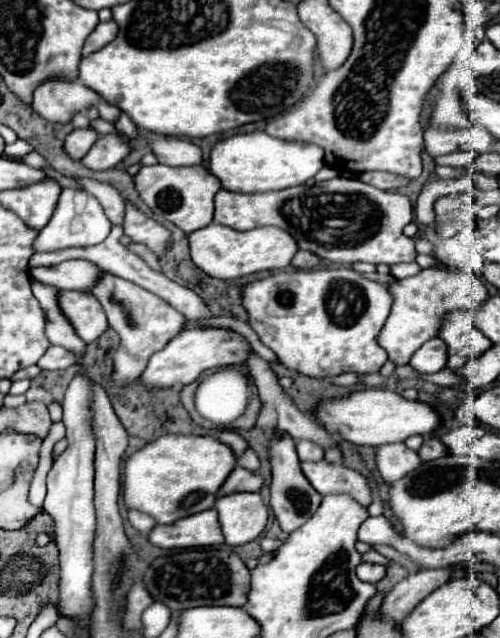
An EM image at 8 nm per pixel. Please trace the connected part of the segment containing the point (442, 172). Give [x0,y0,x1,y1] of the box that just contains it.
[435,165,467,178]

